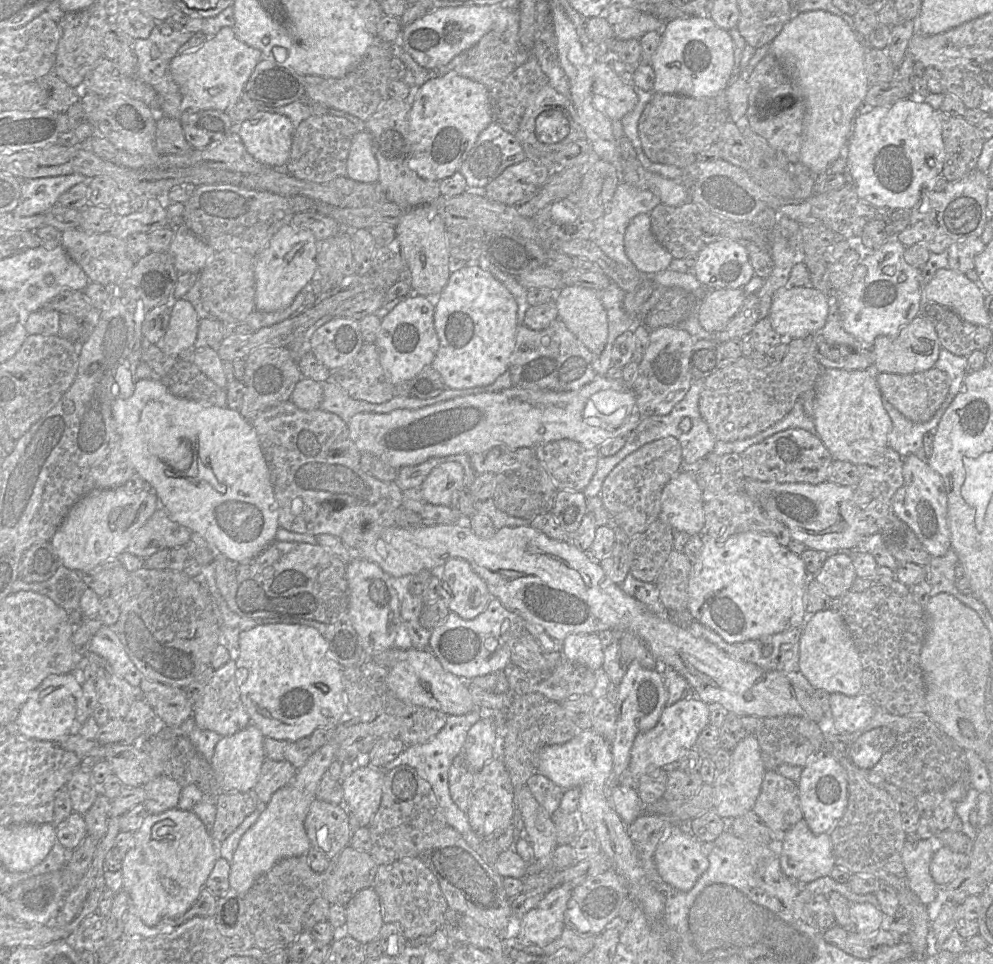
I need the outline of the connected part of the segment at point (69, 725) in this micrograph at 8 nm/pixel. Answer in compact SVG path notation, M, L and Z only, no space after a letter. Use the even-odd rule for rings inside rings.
M77 672L47 676L19 708L16 718L18 733L31 739L57 741L74 731L81 683Z

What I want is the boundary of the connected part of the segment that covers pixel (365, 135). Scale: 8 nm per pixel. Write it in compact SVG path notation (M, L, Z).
M358 130L352 140L347 158L346 176L364 183L378 181L378 162L372 151L370 134L366 130Z

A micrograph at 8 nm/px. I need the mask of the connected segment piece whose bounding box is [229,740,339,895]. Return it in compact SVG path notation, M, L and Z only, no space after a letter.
M330 740L325 745L318 748L306 761L297 769L296 774L288 784L277 790L262 811L256 822L241 836L233 858L230 862L229 885L230 889L244 895L255 883L255 881L265 872L270 870L275 863L283 858L306 855L311 844L304 829L304 819L307 815L309 806L316 798L317 786L327 772L330 764L337 758L339 743Z

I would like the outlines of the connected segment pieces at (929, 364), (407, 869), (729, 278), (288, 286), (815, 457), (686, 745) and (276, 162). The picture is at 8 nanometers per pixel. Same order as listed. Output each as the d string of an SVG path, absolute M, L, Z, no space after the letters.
M917 315L896 336L878 336L870 346L873 368L877 373L913 374L924 372L935 366L941 345L933 323Z
M418 857L380 865L372 888L379 896L384 923L397 924L408 940L432 936L443 928L446 899L437 878Z
M732 239L704 247L692 271L706 290L743 288L755 275L746 246Z
M292 225L281 227L274 234L268 244L254 256L255 309L276 312L292 304L297 294L315 278L319 244L310 230Z
M801 428L780 431L741 453L741 474L746 479L776 483L820 484L827 481L833 457L821 439Z
M680 699L666 706L657 724L652 729L636 736L631 749L628 775L637 782L651 769L673 767L683 753L695 748L699 734L708 725L708 704L700 699Z
M260 111L238 125L236 132L247 152L255 160L264 166L283 168L289 158L294 130L295 128L288 117L282 114Z

